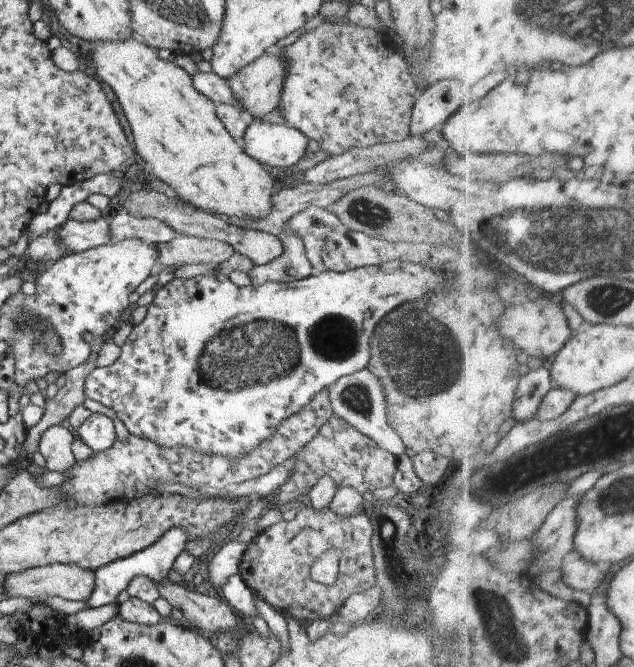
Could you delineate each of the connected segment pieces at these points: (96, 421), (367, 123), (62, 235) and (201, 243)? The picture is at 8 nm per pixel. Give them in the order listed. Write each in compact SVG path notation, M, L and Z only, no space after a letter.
M92 413L90 418L79 426L74 434L93 452L105 451L117 439L112 419L103 413Z
M329 21L324 22L313 31L301 34L298 40L292 44L280 50L274 48L272 51L280 54L284 58L284 62L286 62L286 78L282 82L282 96L280 96L280 103L275 110L280 112L279 116L283 122L300 130L308 139L316 140L322 150L326 150L330 156L340 156L340 154L348 152L350 148L359 147L364 149L382 143L401 141L409 136L409 124L413 106L417 101L418 90L414 85L414 77L411 74L408 60L404 58L402 46L392 42L389 35L374 31L372 28L358 27L353 23L345 24L342 21Z
M103 215L94 221L74 221L68 218L56 229L60 246L66 246L66 252L82 253L110 242L111 215Z
M177 235L168 244L158 244L156 248L158 248L158 269L190 264L220 265L236 253L228 242L188 235Z

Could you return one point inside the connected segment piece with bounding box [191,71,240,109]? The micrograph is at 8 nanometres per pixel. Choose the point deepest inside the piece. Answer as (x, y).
(217, 89)

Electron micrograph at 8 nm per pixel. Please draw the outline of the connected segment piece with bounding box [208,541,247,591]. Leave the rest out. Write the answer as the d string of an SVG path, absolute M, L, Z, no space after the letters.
M232 541L225 543L209 564L209 584L212 591L224 586L227 578L239 572L239 562L243 557L247 544Z

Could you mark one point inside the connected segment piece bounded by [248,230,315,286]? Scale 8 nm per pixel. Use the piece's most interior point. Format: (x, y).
(293, 264)

